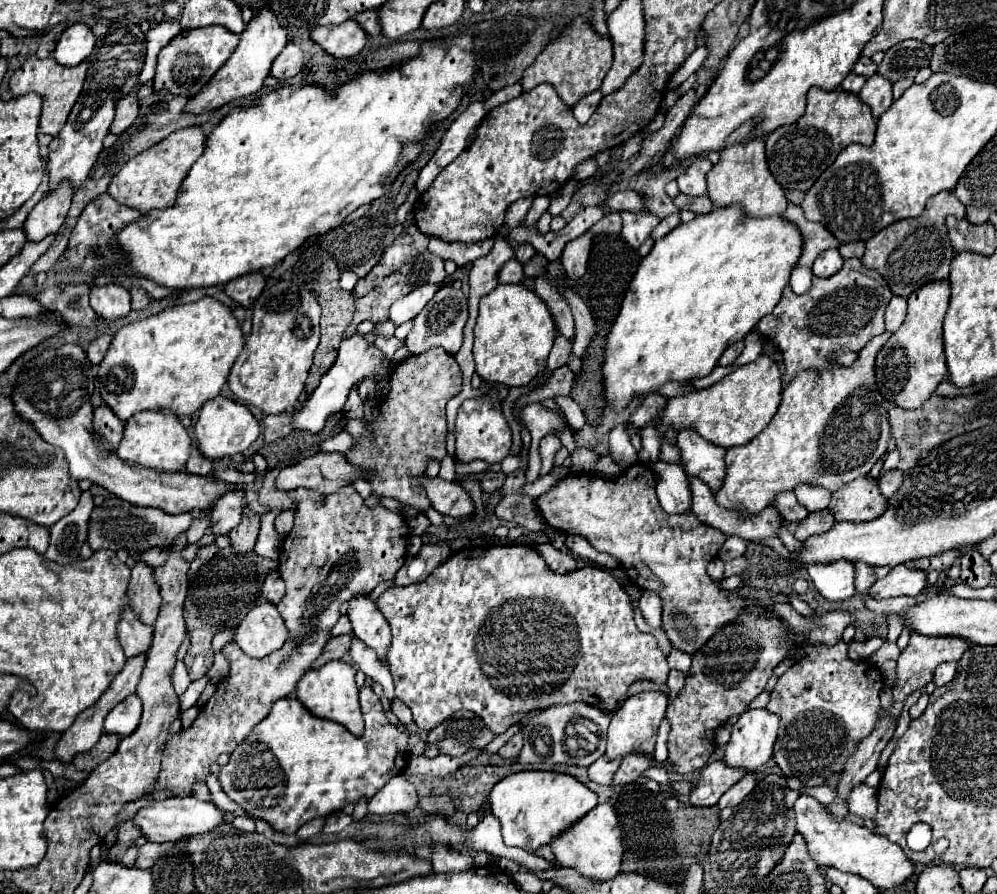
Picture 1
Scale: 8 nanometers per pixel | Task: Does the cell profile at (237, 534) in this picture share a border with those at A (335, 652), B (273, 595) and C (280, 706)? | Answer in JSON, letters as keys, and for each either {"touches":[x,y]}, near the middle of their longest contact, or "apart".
{"A":"apart","B":"apart","C":"apart"}

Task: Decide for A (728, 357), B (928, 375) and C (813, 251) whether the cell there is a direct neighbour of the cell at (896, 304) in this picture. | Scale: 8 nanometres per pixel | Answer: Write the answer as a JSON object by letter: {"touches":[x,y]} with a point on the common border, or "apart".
{"A":"apart","B":{"touches":[904,316]},"C":"apart"}

